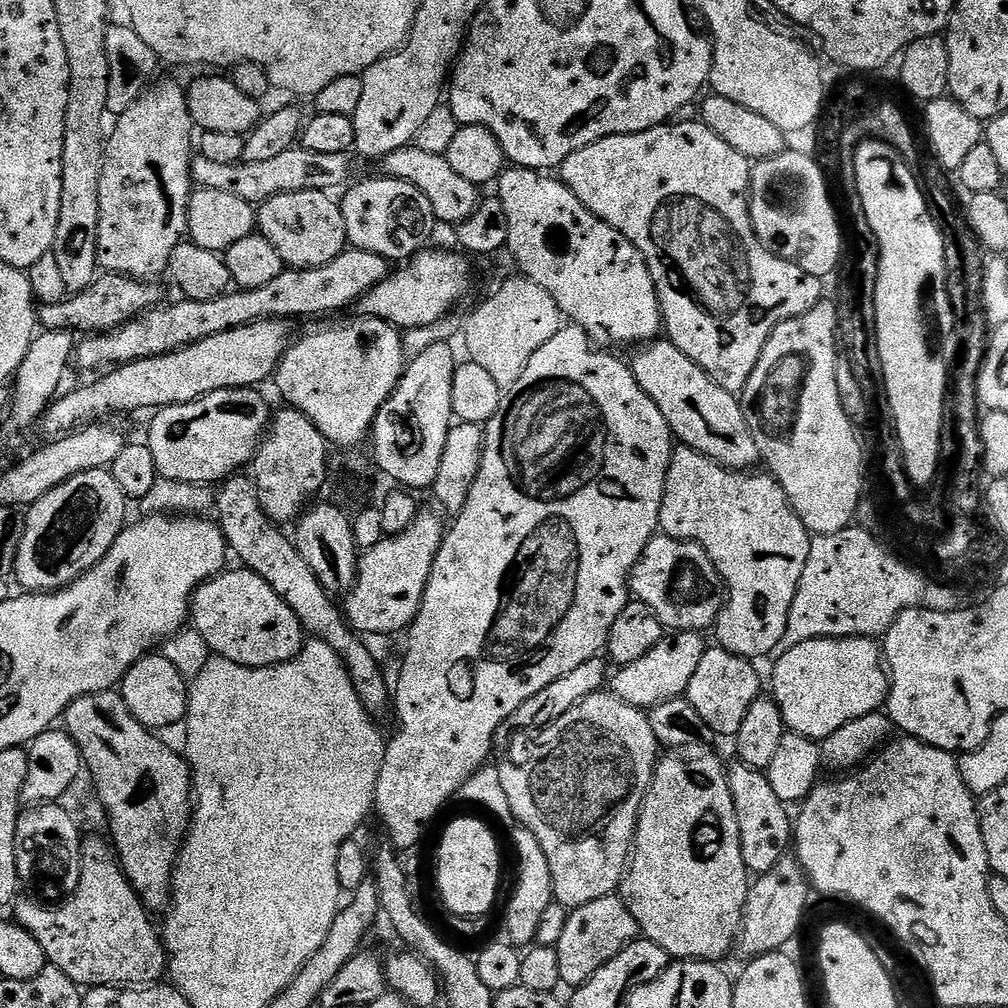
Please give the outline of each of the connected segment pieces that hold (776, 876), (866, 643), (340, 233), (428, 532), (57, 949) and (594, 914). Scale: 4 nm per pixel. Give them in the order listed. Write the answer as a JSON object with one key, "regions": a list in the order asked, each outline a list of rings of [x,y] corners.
{"regions":[[[[785,858],[768,872],[759,873],[751,881],[744,921],[738,933],[738,952],[744,958],[765,956],[771,952],[779,952],[800,932],[800,923],[804,920],[804,911],[808,908],[808,892],[810,885],[799,863],[795,859]]],[[[847,636],[846,638],[822,638],[810,642],[798,642],[794,650],[786,650],[772,667],[772,689],[770,695],[780,708],[784,727],[788,732],[796,732],[811,740],[821,742],[840,730],[847,723],[862,718],[871,712],[881,711],[887,701],[890,677],[882,659],[882,648],[875,639],[867,636]]],[[[327,191],[299,192],[298,194],[278,194],[259,205],[256,214],[259,235],[264,236],[281,256],[281,262],[288,268],[317,268],[334,262],[349,247],[346,222],[340,213],[340,205],[331,200]]],[[[420,510],[404,532],[398,536],[385,536],[359,557],[356,581],[343,597],[344,604],[342,600],[344,618],[357,633],[365,637],[388,636],[391,632],[403,633],[412,627],[445,531],[446,524],[434,513]]],[[[92,840],[83,845],[80,858],[80,881],[76,895],[69,896],[53,912],[32,912],[32,908],[23,902],[14,908],[15,923],[22,925],[38,942],[44,951],[44,959],[62,974],[70,977],[75,984],[85,989],[107,988],[109,986],[152,986],[166,972],[166,953],[161,933],[152,925],[149,909],[144,907],[132,884],[124,876],[124,871],[107,843],[99,844]]],[[[618,894],[594,898],[594,902],[586,902],[586,906],[571,909],[566,918],[566,927],[562,930],[562,938],[558,938],[555,946],[561,985],[584,984],[594,974],[598,974],[598,970],[602,970],[610,958],[618,958],[624,947],[640,935],[634,914],[626,910],[626,902]]]]}

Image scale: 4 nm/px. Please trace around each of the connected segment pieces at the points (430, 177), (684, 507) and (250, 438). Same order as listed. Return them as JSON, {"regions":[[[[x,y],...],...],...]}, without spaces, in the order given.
{"regions":[[[[415,146],[399,148],[394,150],[394,154],[383,157],[379,161],[380,168],[385,177],[389,180],[401,180],[410,182],[426,198],[430,198],[430,207],[433,208],[437,221],[441,225],[449,224],[455,226],[461,224],[480,204],[482,199],[481,189],[474,182],[466,182],[458,173],[450,167],[447,155],[439,156],[438,154],[429,154],[428,151],[422,150]]],[[[677,447],[666,474],[659,531],[676,540],[701,544],[706,550],[726,589],[726,610],[721,611],[714,625],[715,643],[744,660],[760,662],[782,642],[782,634],[786,634],[790,606],[810,554],[810,533],[771,475],[752,475],[756,474],[723,468],[692,448]]],[[[250,388],[218,390],[189,404],[159,409],[146,437],[157,473],[174,482],[216,486],[247,469],[270,424],[268,404],[258,393]]]]}

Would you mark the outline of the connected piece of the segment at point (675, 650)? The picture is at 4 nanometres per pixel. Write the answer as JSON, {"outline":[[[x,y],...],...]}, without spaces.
{"outline":[[[681,632],[665,635],[664,639],[645,654],[638,662],[630,662],[619,669],[616,677],[611,677],[610,688],[618,698],[635,708],[651,710],[657,704],[667,700],[679,700],[690,686],[690,678],[694,678],[694,670],[698,670],[698,662],[702,662],[706,651],[705,637],[699,632]]]}

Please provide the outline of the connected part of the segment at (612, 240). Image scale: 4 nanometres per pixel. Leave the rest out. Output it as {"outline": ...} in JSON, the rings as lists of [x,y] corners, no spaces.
{"outline":[[[508,166],[500,173],[498,187],[500,187],[498,199],[502,202],[502,210],[506,210],[506,222],[508,223],[507,255],[512,255],[513,262],[524,271],[521,272],[523,279],[533,280],[538,286],[542,286],[542,290],[546,290],[546,294],[550,294],[550,298],[554,298],[554,302],[558,302],[561,317],[565,321],[581,328],[592,339],[593,345],[596,346],[612,346],[608,344],[636,344],[635,346],[643,346],[661,335],[660,299],[656,293],[654,282],[650,278],[650,270],[646,266],[642,254],[625,236],[618,234],[618,230],[614,230],[614,226],[602,222],[602,218],[598,218],[589,208],[582,206],[582,202],[578,202],[578,198],[568,189],[564,181],[555,175],[541,174],[539,171],[530,168]]]}

